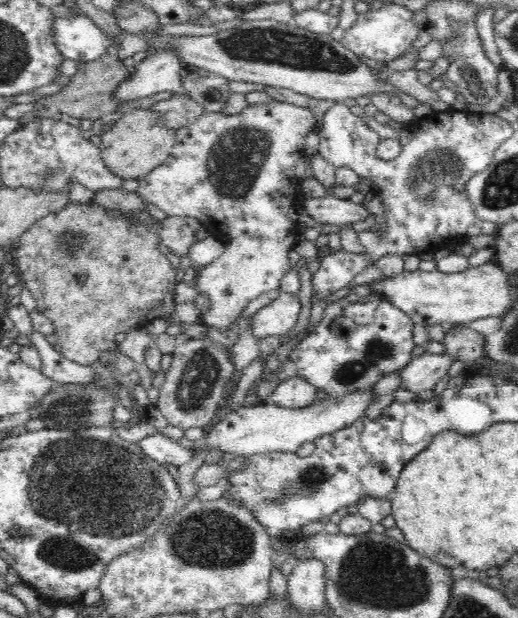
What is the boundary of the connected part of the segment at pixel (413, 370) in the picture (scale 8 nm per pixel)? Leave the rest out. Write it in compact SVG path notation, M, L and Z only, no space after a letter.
M429 354L413 357L401 371L400 389L413 393L433 390L449 372L457 357L450 354Z

